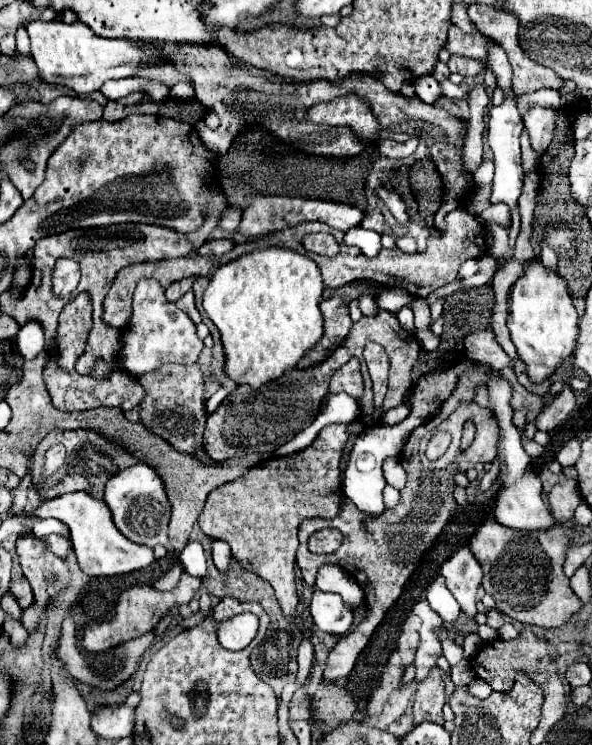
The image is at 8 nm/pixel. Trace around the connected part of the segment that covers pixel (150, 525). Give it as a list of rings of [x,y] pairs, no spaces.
[[[137,462],[131,468],[115,474],[105,486],[103,500],[111,508],[113,522],[121,530],[123,536],[127,536],[131,542],[137,542],[149,548],[163,544],[169,550],[167,524],[171,518],[171,502],[167,498],[161,476],[149,464]]]

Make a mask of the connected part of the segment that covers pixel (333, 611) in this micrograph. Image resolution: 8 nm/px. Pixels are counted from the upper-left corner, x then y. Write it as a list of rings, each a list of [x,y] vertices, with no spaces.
[[[313,592],[311,616],[319,630],[329,634],[345,634],[353,624],[353,610],[343,602],[339,594]]]

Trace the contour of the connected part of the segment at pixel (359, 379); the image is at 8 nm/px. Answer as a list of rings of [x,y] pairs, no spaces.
[[[351,358],[345,366],[341,366],[337,370],[337,374],[331,380],[329,390],[331,390],[331,394],[347,392],[355,400],[359,400],[363,396],[363,376],[361,376],[357,358]]]

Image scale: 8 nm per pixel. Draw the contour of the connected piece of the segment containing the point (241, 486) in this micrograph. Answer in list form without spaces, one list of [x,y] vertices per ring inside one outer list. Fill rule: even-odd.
[[[343,424],[325,426],[313,444],[297,454],[259,462],[243,478],[215,488],[199,516],[199,526],[207,536],[229,542],[235,560],[243,570],[267,580],[287,618],[295,616],[295,568],[297,528],[305,518],[333,519],[341,510],[341,470],[339,460],[349,432]]]

